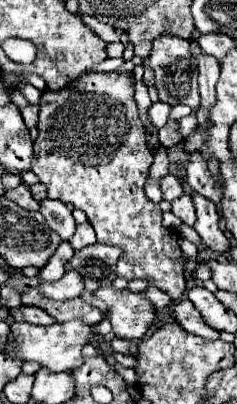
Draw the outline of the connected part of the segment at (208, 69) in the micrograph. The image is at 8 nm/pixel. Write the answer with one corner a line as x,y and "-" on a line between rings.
191,40
191,54
199,64
199,90
201,90
201,108
197,112
197,122
201,126
207,124
207,110
215,104
215,84
219,78
219,60
201,52
197,40

